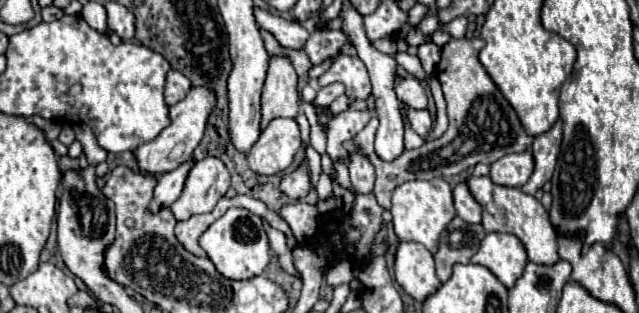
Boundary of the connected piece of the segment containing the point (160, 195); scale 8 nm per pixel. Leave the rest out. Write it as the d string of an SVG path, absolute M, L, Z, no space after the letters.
M188 159L188 161L180 163L180 167L176 167L176 171L168 171L158 177L158 185L154 187L154 199L150 203L150 211L156 213L162 205L172 205L180 197L188 171L192 169L192 163L194 161Z

